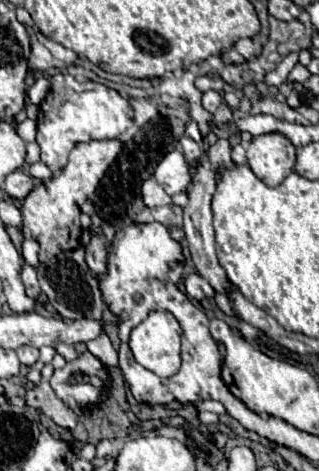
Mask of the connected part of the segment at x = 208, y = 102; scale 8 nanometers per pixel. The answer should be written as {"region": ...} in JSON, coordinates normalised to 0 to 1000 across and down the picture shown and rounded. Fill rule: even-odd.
{"region":[[[652,191],[646,200],[639,200],[639,208],[633,208],[633,221],[639,221],[639,229],[652,234],[652,238],[677,238],[677,229],[683,229],[683,221],[696,217],[696,204],[690,204],[690,195],[677,195],[677,191]]]}

